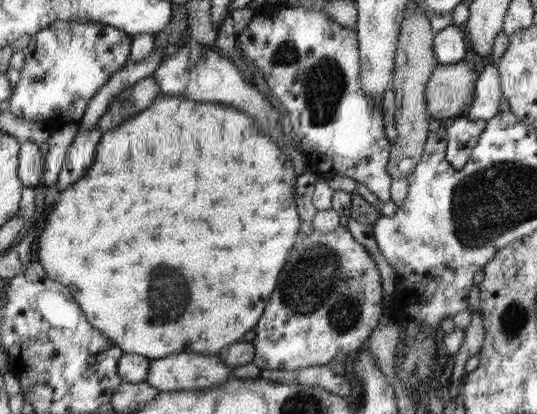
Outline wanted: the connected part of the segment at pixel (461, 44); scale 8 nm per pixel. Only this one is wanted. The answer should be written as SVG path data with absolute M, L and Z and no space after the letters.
M449 26L438 32L434 39L434 51L437 53L438 64L451 65L463 61L466 55L466 41L462 28Z

